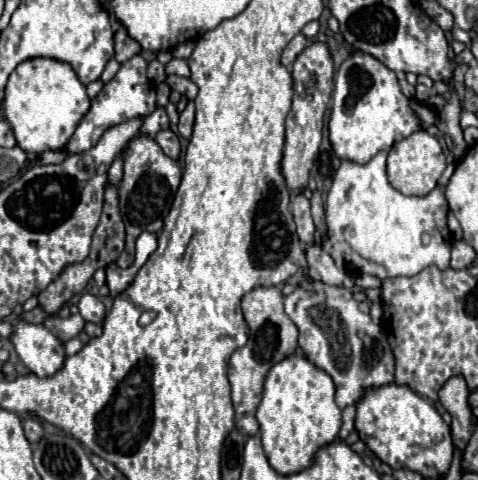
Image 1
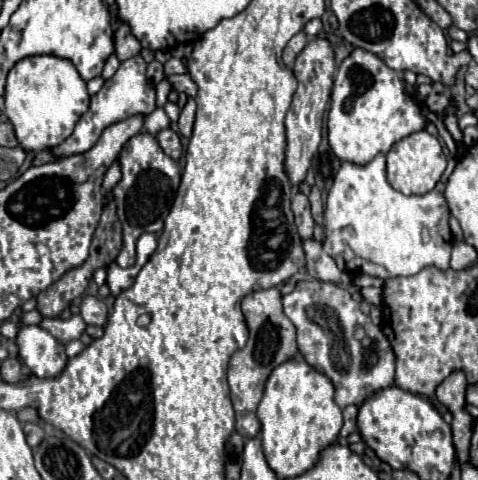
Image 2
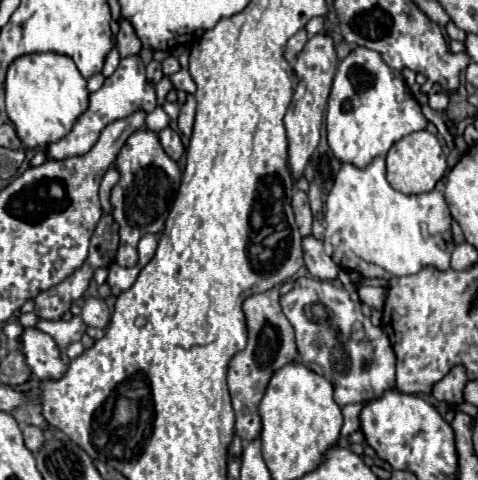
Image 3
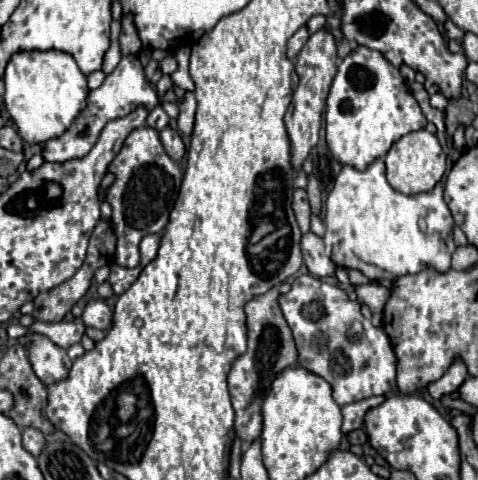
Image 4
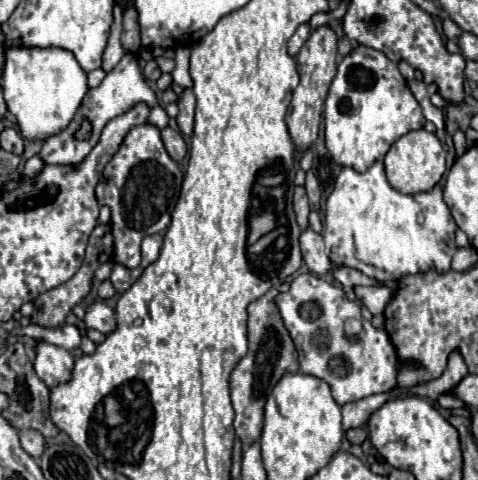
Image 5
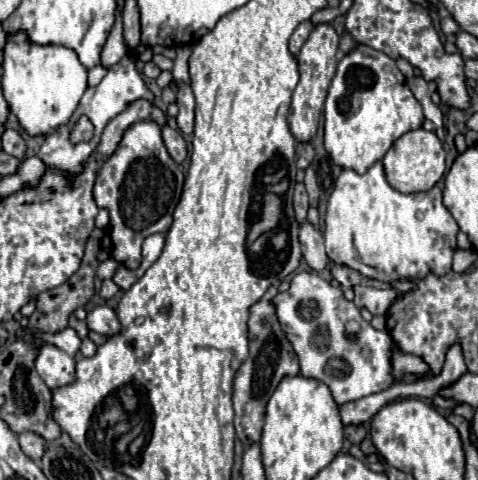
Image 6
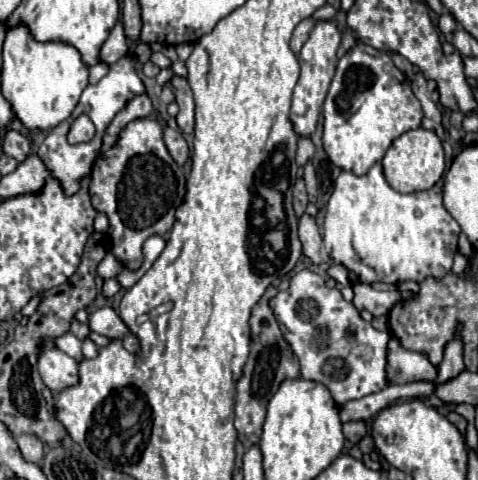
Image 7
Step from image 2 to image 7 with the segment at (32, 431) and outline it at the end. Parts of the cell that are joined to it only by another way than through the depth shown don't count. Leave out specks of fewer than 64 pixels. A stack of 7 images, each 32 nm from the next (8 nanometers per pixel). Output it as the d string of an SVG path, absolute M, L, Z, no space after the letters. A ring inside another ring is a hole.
M22 434L18 440L18 448L22 452L22 456L32 462L32 464L40 464L42 462L42 456L44 456L44 444L36 438L36 436L30 436L30 434Z

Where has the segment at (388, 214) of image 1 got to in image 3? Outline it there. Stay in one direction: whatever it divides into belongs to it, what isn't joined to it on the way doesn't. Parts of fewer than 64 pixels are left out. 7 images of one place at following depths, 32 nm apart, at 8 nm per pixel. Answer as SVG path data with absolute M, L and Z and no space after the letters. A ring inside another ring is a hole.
M378 156L362 170L352 164L342 164L335 175L326 198L324 244L326 252L354 252L392 276L416 274L424 266L448 270L454 250L450 224L452 216L444 202L442 182L432 192L406 196L388 184L386 162Z

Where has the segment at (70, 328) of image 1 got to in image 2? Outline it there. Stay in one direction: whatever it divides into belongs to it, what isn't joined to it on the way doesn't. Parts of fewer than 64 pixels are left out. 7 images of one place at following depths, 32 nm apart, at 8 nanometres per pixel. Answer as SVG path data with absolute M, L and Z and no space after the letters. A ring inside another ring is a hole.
M72 316L70 320L44 318L38 326L44 328L46 332L50 332L60 344L68 344L72 340L78 340L82 336L82 332L86 330L86 324L84 324L84 320L80 316Z

